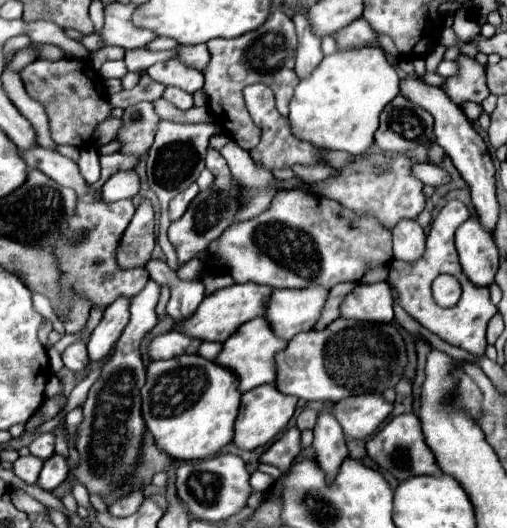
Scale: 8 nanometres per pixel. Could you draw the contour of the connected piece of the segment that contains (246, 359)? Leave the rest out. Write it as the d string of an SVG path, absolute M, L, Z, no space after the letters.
M254 318L246 324L242 324L238 328L238 332L232 334L224 342L224 348L218 354L216 362L220 366L232 370L238 376L238 380L240 380L238 390L240 392L248 392L256 386L262 386L262 384L268 384L268 382L276 380L276 360L274 360L274 356L276 356L276 352L284 350L286 346L288 346L288 340L274 334L274 330L272 330L272 326L266 318Z

